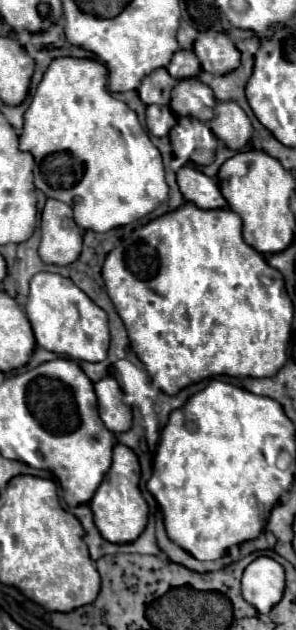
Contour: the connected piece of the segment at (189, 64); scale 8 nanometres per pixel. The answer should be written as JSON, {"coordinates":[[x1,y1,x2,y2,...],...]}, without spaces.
{"coordinates":[[178,50,178,52,172,56,172,60,170,60,170,64,168,64,166,70,168,70,170,76,174,76,176,80,182,80,182,78,192,78,192,76,196,76,196,74,200,72,200,64,198,64,198,58,194,56,192,50]]}

